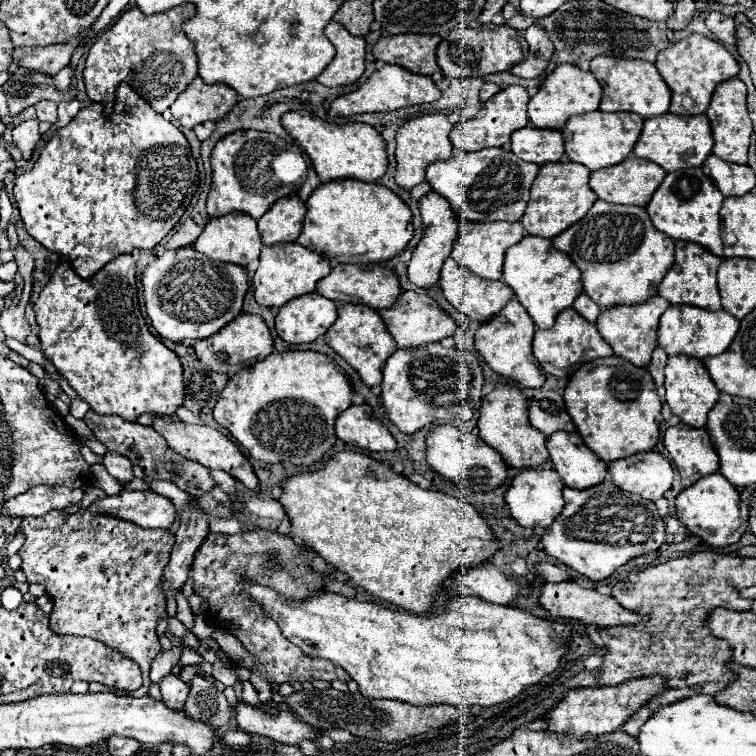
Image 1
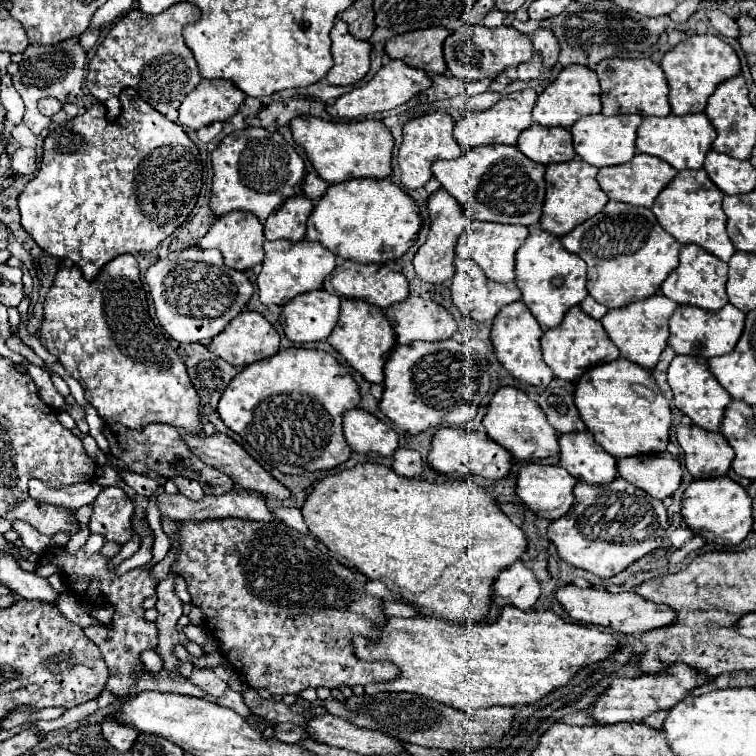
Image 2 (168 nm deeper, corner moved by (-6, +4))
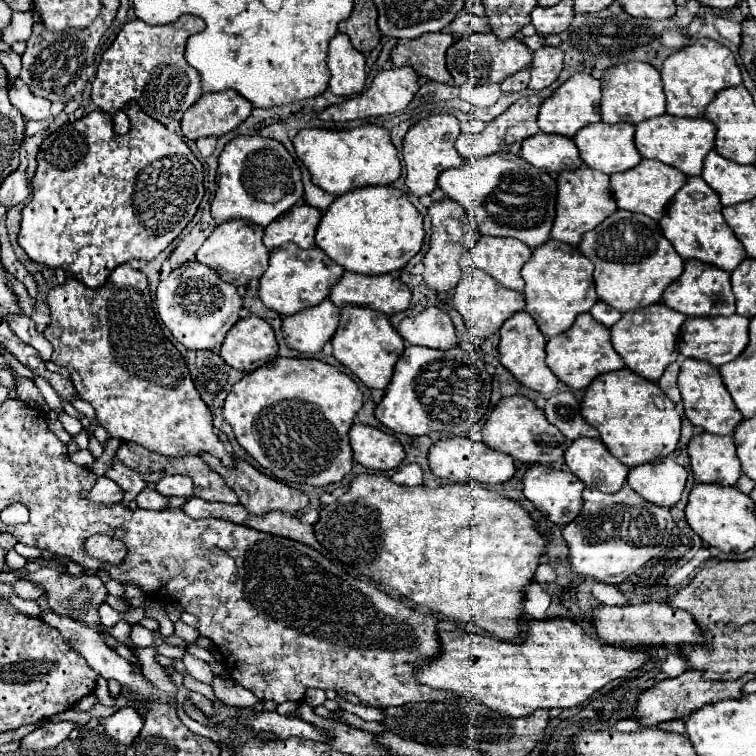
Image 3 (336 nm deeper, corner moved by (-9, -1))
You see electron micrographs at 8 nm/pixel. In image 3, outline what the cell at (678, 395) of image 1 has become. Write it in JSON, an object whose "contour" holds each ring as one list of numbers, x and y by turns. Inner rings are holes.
{"contour":[[684,359,680,377,678,377,678,387,682,393,682,403,684,403,684,415,688,421,696,427,702,427,708,433,714,435,732,435,736,425,742,421,742,413,736,409,730,393,726,391,720,371,712,367,708,361,702,359]]}

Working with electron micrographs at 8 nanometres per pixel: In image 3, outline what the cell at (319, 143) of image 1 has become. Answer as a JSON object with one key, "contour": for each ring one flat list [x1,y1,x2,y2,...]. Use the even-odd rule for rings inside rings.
{"contour":[[362,125,350,131,304,129,294,137,296,155,308,167,312,183,332,195,342,195,368,185,392,185,400,177,400,161,390,133,378,125]]}

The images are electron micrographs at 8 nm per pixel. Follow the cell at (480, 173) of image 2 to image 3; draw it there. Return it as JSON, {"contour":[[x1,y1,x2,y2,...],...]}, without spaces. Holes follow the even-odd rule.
{"contour":[[494,153,484,159,466,161,460,169,442,171,438,187,446,197,458,201,466,209,482,235,514,237,530,249,536,249,550,239,556,215,556,181,518,155]]}

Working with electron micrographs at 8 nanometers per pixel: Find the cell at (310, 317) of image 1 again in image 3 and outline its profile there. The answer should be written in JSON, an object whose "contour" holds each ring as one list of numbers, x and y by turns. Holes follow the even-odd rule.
{"contour":[[328,299,310,309,288,315,282,321,284,341,288,347,300,353,314,355,322,351,322,347,332,339,338,327,338,317,340,309]]}

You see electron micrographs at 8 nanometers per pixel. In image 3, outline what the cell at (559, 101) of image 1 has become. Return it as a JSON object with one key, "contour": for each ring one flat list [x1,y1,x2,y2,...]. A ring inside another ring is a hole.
{"contour":[[586,73,572,75,566,83,562,83,554,91,554,95,540,105,538,113,538,127,542,133,556,133,564,137,574,137,578,129,598,121,600,121,600,81]]}

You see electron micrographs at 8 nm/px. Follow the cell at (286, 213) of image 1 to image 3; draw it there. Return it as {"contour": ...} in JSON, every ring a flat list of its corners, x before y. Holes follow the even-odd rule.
{"contour":[[306,203,294,205,286,215,272,221,264,229,264,245,272,251,288,241,296,243,302,249,314,247,314,233,322,219,322,211]]}

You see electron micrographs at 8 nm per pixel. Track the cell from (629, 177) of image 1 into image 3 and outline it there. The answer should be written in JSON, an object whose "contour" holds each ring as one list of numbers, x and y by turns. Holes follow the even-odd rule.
{"contour":[[642,159,638,167,624,171,624,173,614,173,610,177,610,187,612,195,618,203,620,209,634,211,634,213,644,213,656,221,664,215,670,199,680,191,680,187,686,183,686,175,680,173,680,169,666,165,662,161,652,161,652,159]]}

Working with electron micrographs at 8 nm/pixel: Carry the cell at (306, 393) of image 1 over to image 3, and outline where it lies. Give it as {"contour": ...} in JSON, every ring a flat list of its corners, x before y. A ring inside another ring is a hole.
{"contour":[[278,357,272,363,244,375,224,401,224,419,234,429,236,441,258,461,260,467,284,483,328,485,342,481,352,471,352,449,348,431,352,419,362,407,358,385,336,367,316,359,286,359]]}

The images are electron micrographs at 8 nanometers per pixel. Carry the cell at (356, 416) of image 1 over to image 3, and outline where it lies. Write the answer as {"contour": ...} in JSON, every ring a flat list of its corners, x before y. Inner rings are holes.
{"contour":[[352,425,350,445,354,451,354,459,366,469,374,471,396,469,406,455,394,435,368,425]]}

